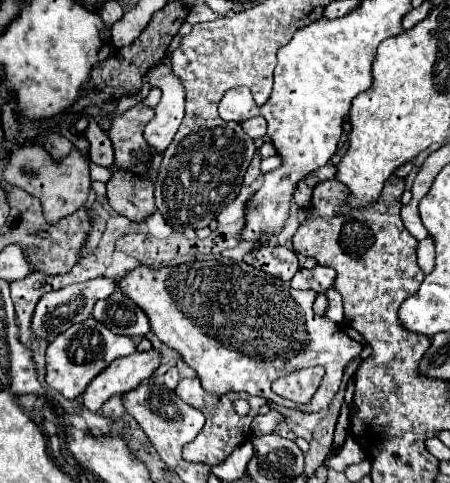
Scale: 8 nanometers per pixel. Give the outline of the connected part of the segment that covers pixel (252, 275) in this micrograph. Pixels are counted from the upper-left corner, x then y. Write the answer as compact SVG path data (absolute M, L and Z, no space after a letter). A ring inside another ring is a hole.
M215 258L207 262L191 262L159 270L151 270L141 264L119 280L119 288L147 314L153 334L163 344L177 350L183 362L197 372L201 386L213 394L247 392L249 396L261 396L279 406L287 406L303 414L313 414L331 404L335 392L339 390L345 366L351 360L359 358L363 350L363 346L351 340L339 324L313 312L313 302L317 294L313 294L311 290L295 290L289 286L289 282L255 270L245 262ZM309 366L325 368L323 382L309 404L295 404L291 400L277 396L271 390L271 384L277 378Z

